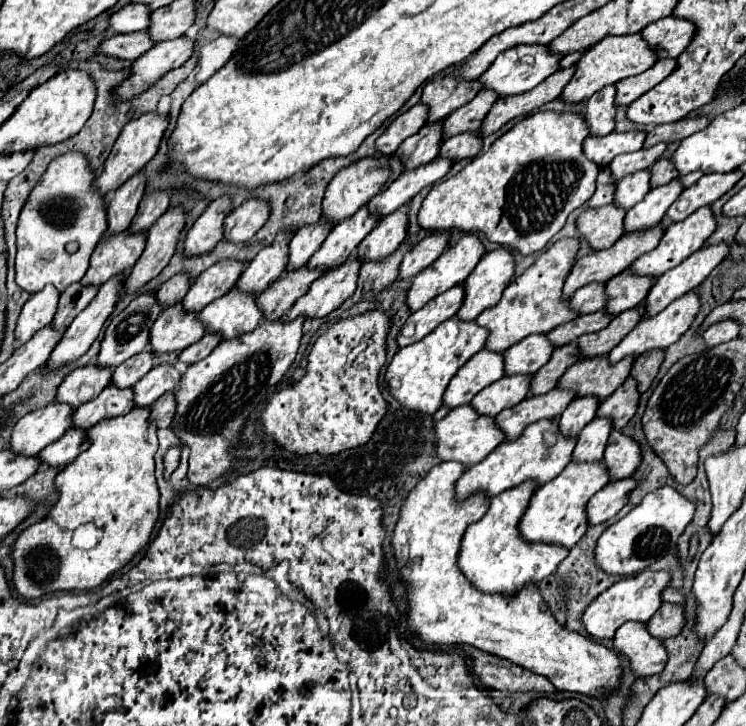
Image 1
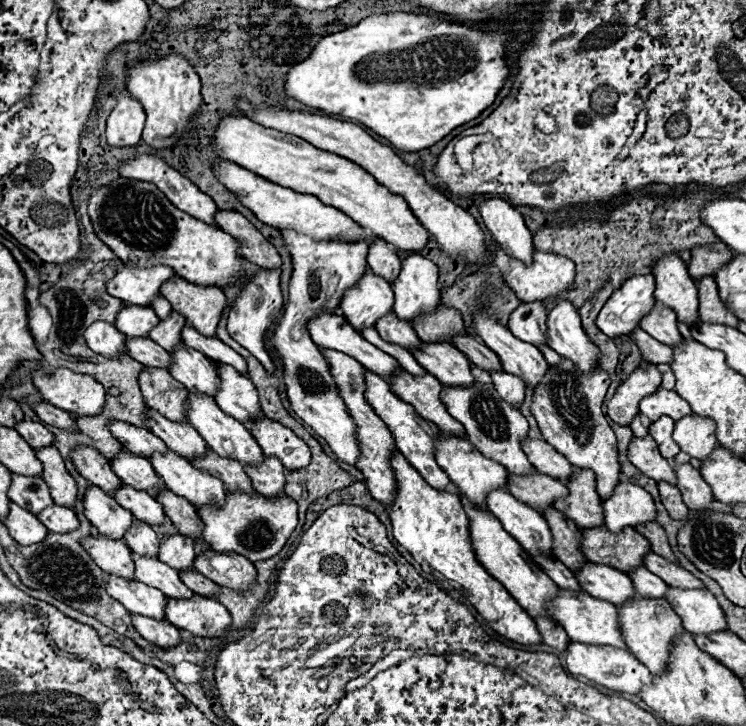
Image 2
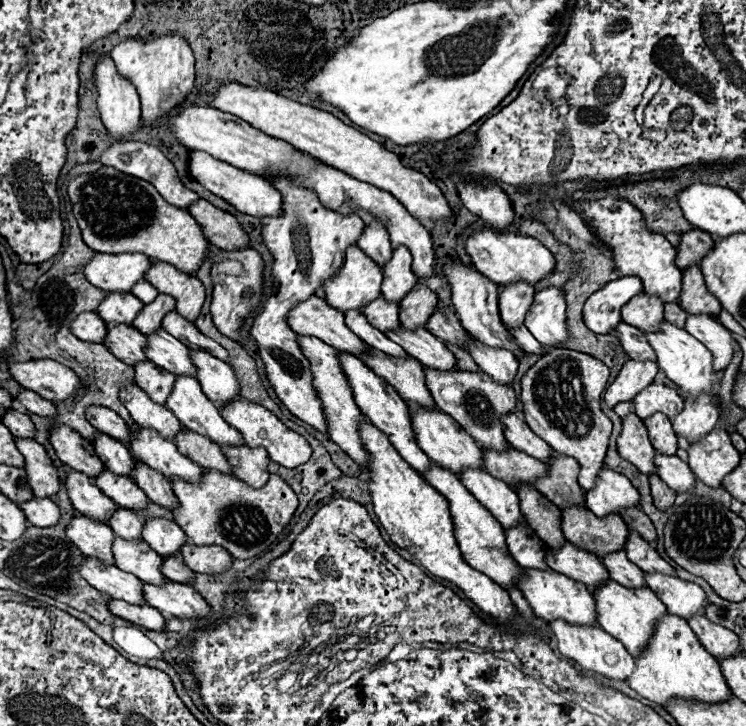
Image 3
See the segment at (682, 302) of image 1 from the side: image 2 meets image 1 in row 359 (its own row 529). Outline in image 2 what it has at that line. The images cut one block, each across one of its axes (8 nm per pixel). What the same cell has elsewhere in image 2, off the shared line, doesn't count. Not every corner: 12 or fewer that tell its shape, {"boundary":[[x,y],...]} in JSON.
{"boundary":[[620,482],[602,502],[610,532],[656,522],[652,496]]}

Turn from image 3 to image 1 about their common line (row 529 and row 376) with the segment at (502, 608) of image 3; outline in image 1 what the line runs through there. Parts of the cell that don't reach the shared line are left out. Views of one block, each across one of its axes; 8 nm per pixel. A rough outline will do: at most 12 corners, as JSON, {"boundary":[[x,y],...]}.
{"boundary":[[454,316],[400,348],[384,374],[392,398],[434,414],[486,328]]}

